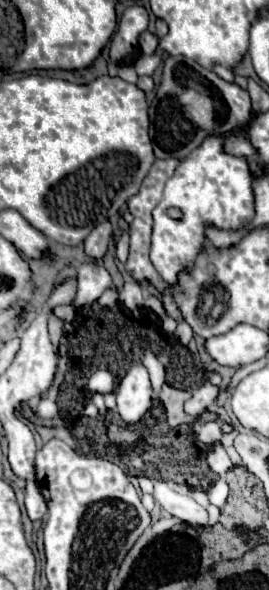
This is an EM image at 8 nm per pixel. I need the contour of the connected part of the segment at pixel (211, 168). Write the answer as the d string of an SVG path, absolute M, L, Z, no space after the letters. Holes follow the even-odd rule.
M217 136L205 138L205 142L193 150L173 178L165 184L163 198L153 210L153 242L151 242L151 262L165 282L173 284L179 270L193 266L197 254L201 252L205 238L205 224L215 224L217 228L243 228L253 218L253 190L251 174L245 158L235 158L223 152L223 140ZM177 206L183 210L183 220L173 220L165 214L167 208Z

